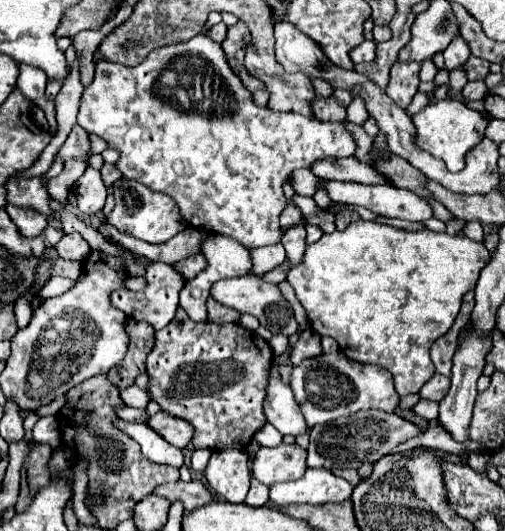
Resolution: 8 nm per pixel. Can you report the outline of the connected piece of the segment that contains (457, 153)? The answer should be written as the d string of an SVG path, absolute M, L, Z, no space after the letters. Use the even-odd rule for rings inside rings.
M436 100L432 104L428 104L426 108L422 108L414 118L412 118L414 126L416 126L416 142L422 150L430 152L432 156L440 158L446 162L446 168L450 172L458 172L466 166L466 154L484 138L484 130L488 126L488 118L478 112L468 108L464 102L460 100Z

